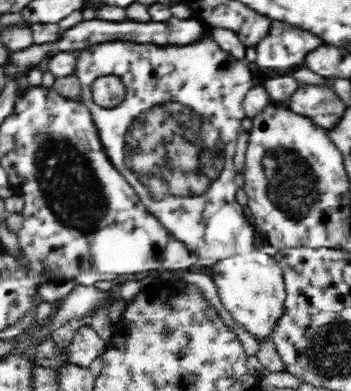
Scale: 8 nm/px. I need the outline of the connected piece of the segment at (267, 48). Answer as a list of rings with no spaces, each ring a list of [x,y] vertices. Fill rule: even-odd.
[[[271,19],[269,34],[255,44],[257,68],[291,70],[303,64],[307,52],[319,48],[321,44],[323,40],[315,34]]]

